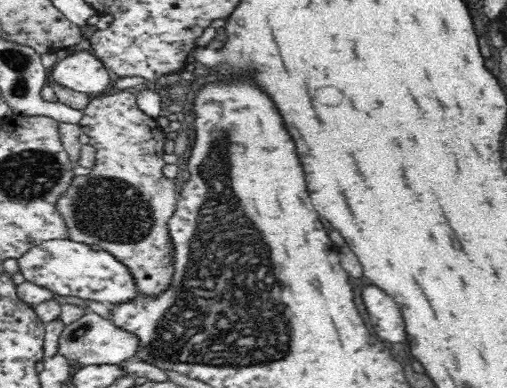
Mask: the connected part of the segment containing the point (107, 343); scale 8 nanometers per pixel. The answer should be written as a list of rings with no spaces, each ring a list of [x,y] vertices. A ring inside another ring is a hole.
[[[88,310],[80,319],[64,326],[59,337],[58,354],[65,356],[73,365],[116,365],[121,361],[138,355],[140,340],[133,333],[116,327],[110,319],[103,319]]]

